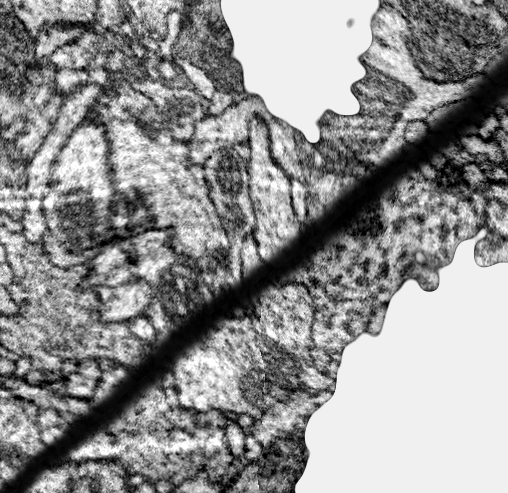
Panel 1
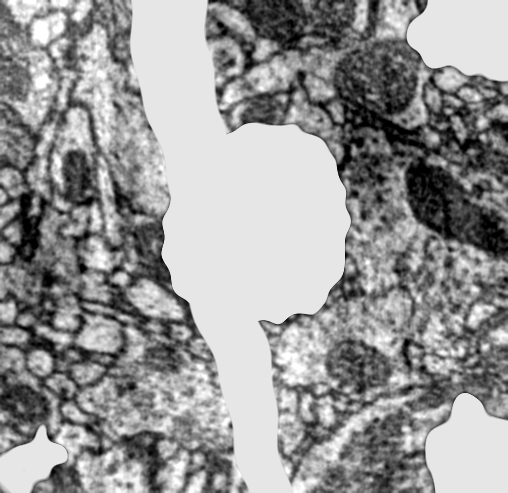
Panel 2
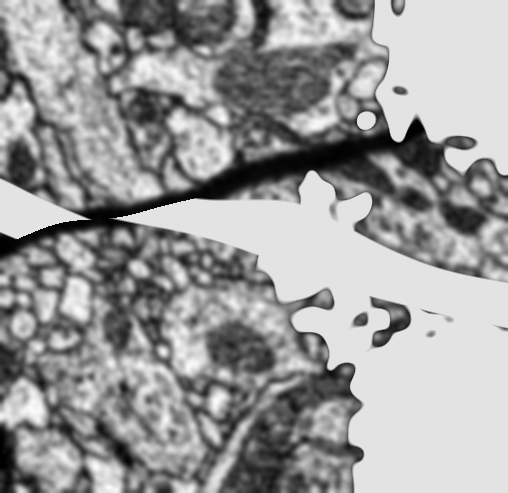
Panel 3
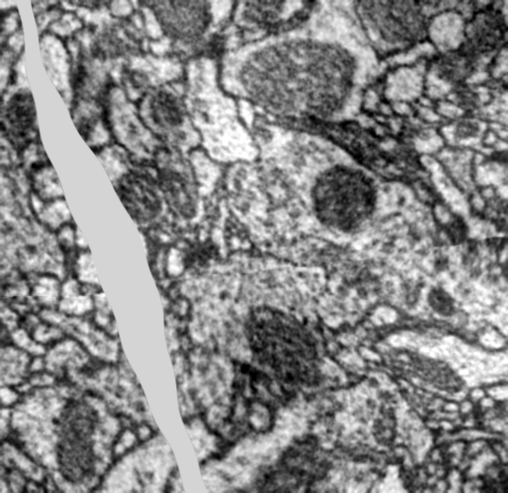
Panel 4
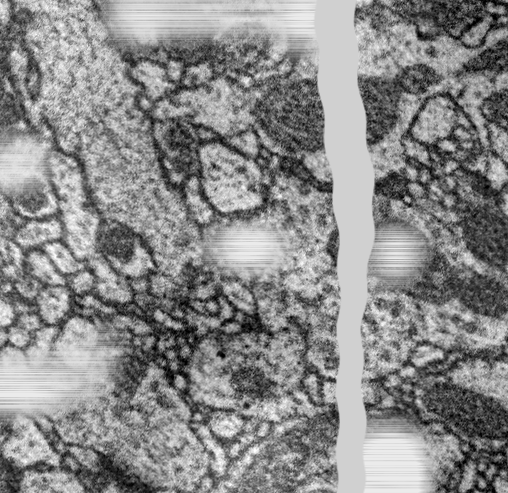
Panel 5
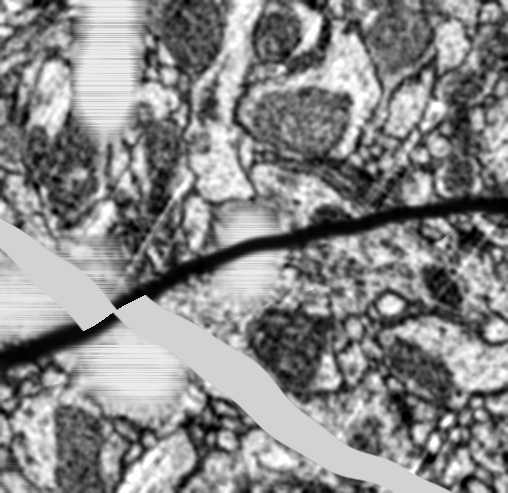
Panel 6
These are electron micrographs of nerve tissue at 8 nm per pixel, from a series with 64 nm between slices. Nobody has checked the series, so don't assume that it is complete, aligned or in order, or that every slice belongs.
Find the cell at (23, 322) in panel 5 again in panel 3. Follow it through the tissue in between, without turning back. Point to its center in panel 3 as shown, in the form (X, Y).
(22, 282)

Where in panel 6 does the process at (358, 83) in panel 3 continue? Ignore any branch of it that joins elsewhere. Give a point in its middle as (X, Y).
(408, 105)

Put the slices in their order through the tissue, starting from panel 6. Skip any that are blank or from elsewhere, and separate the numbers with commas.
6, 4, 1, 2, 3, 5

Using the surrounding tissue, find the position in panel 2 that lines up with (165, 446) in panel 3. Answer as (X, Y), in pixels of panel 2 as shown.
(221, 438)

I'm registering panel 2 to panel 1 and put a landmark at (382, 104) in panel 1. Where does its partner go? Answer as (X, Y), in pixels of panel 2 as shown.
(401, 69)

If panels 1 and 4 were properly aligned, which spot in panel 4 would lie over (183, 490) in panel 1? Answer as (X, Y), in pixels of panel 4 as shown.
(156, 444)

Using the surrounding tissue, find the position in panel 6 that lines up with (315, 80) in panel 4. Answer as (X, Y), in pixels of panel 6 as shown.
(320, 127)

